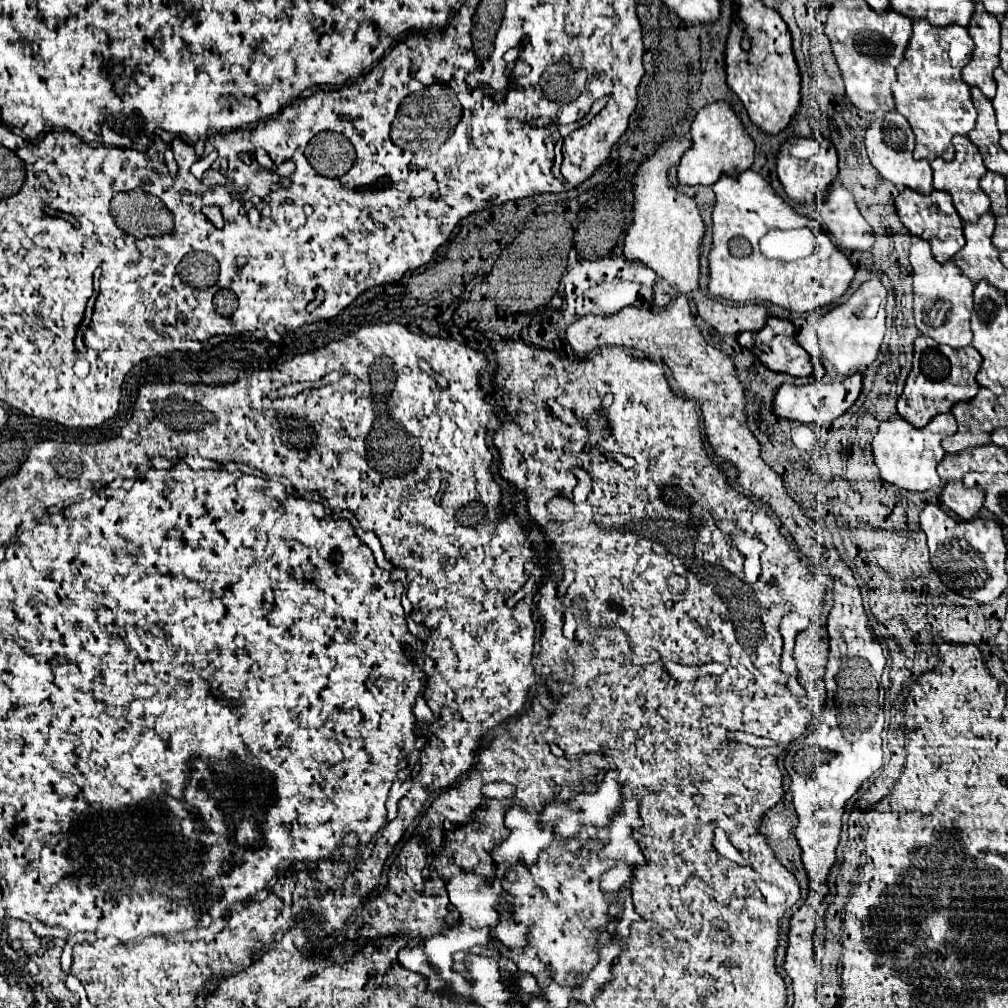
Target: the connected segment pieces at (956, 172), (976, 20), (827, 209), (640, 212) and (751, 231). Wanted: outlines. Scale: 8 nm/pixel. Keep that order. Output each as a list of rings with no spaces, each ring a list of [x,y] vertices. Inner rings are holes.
[[[954,136],[952,144],[956,148],[956,158],[952,162],[946,162],[942,158],[934,158],[930,162],[934,170],[934,188],[952,194],[956,212],[964,222],[976,222],[984,212],[990,212],[990,198],[986,198],[986,194],[980,188],[980,178],[986,174],[986,166],[980,150],[970,142],[968,136]]]
[[[976,12],[970,18],[968,34],[974,40],[974,52],[962,70],[962,80],[970,86],[978,86],[988,98],[992,98],[996,94],[992,72],[1000,64],[1000,22],[990,12]]]
[[[834,182],[826,200],[820,206],[822,222],[832,238],[850,250],[870,250],[874,246],[874,232],[860,214],[852,194]]]
[[[690,138],[668,140],[664,146],[660,146],[660,150],[654,152],[654,156],[650,160],[646,160],[638,168],[638,174],[636,174],[634,222],[632,222],[632,226],[626,234],[624,250],[626,250],[626,254],[630,254],[630,250],[638,250],[638,254],[630,254],[630,258],[638,258],[640,262],[650,266],[660,276],[660,282],[654,286],[654,304],[656,306],[666,306],[676,296],[688,296],[694,302],[694,298],[700,294],[700,288],[698,288],[698,270],[700,270],[698,252],[700,252],[700,248],[692,248],[692,246],[694,246],[694,242],[702,242],[704,224],[702,224],[702,218],[698,214],[698,208],[696,208],[694,200],[690,200],[688,196],[678,194],[676,190],[672,190],[668,186],[668,174],[666,174],[670,166],[676,166],[680,162],[680,156],[688,150],[688,146],[690,146]]]
[[[746,170],[746,172],[738,174],[736,178],[722,174],[720,180],[712,186],[712,190],[716,194],[716,204],[712,210],[712,250],[708,254],[708,270],[710,270],[708,286],[710,286],[712,296],[736,300],[736,302],[770,302],[770,304],[776,304],[776,306],[782,306],[782,308],[788,308],[794,312],[810,312],[810,310],[832,304],[848,290],[848,286],[854,278],[854,266],[830,242],[830,238],[818,230],[818,226],[814,228],[818,246],[816,246],[816,252],[808,258],[802,258],[796,262],[778,262],[778,260],[768,260],[766,256],[760,254],[758,240],[766,232],[804,228],[804,226],[810,226],[810,218],[796,214],[794,208],[790,204],[786,204],[758,172]]]

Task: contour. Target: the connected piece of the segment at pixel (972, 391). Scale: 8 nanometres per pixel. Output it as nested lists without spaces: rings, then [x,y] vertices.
[[[920,336],[914,342],[914,362],[910,376],[906,380],[904,392],[898,398],[898,414],[908,420],[912,426],[922,428],[930,418],[942,412],[950,412],[952,404],[956,402],[966,402],[978,394],[978,382],[976,382],[976,372],[980,366],[982,358],[978,350],[972,346],[964,350],[954,350],[950,346],[938,346],[930,338]]]

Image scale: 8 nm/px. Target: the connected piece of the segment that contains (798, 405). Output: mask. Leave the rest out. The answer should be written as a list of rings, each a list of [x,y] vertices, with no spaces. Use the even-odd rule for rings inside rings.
[[[860,374],[848,376],[842,382],[832,382],[832,384],[826,384],[826,382],[812,382],[806,386],[782,384],[782,386],[778,386],[778,390],[772,398],[772,410],[776,416],[788,418],[788,420],[798,420],[798,422],[806,422],[806,424],[824,424],[824,422],[832,422],[834,418],[844,414],[854,404],[860,390],[862,390]],[[840,396],[846,396],[846,398],[840,398]]]

